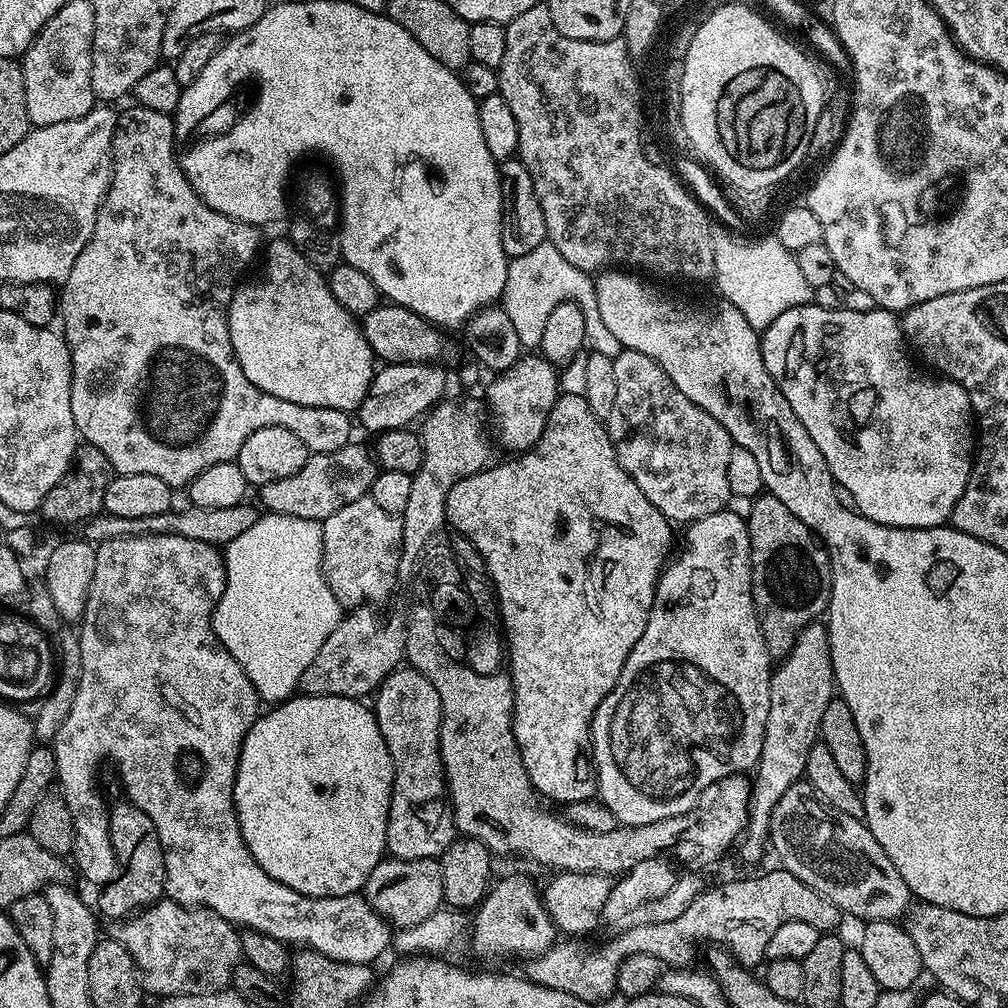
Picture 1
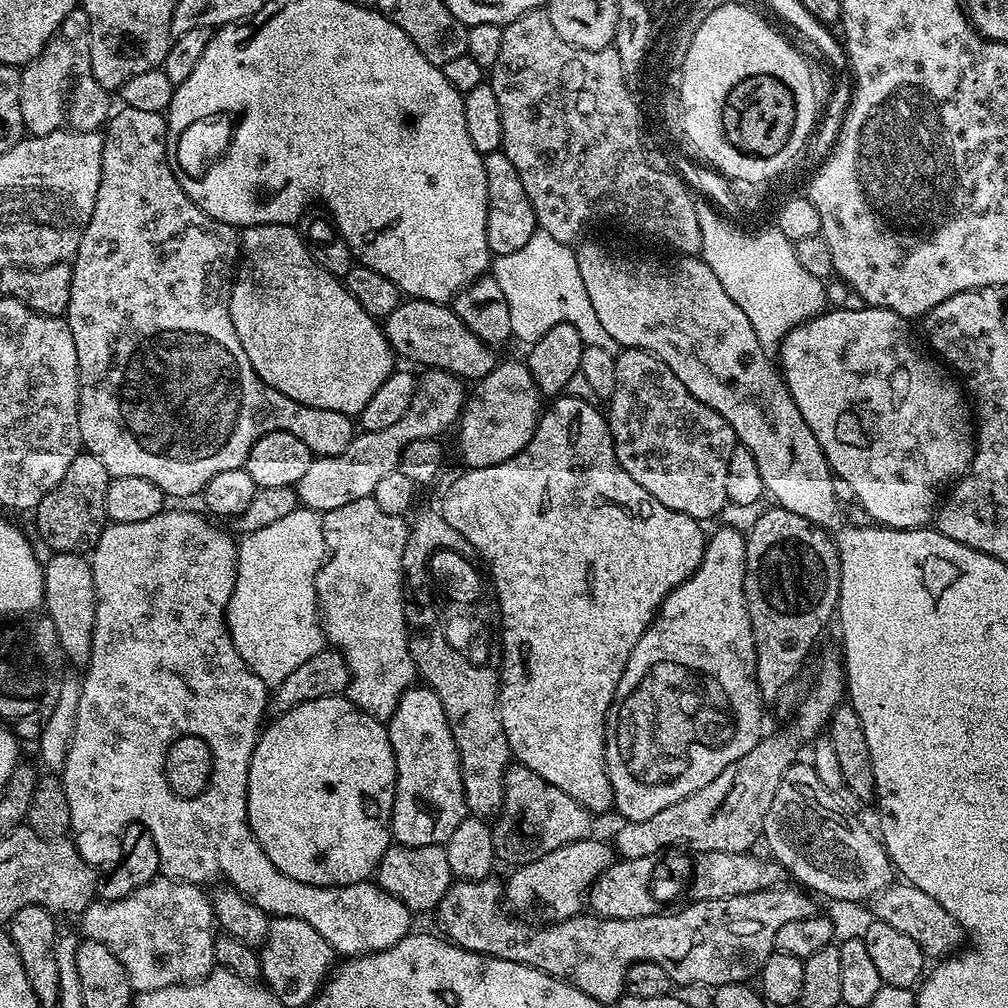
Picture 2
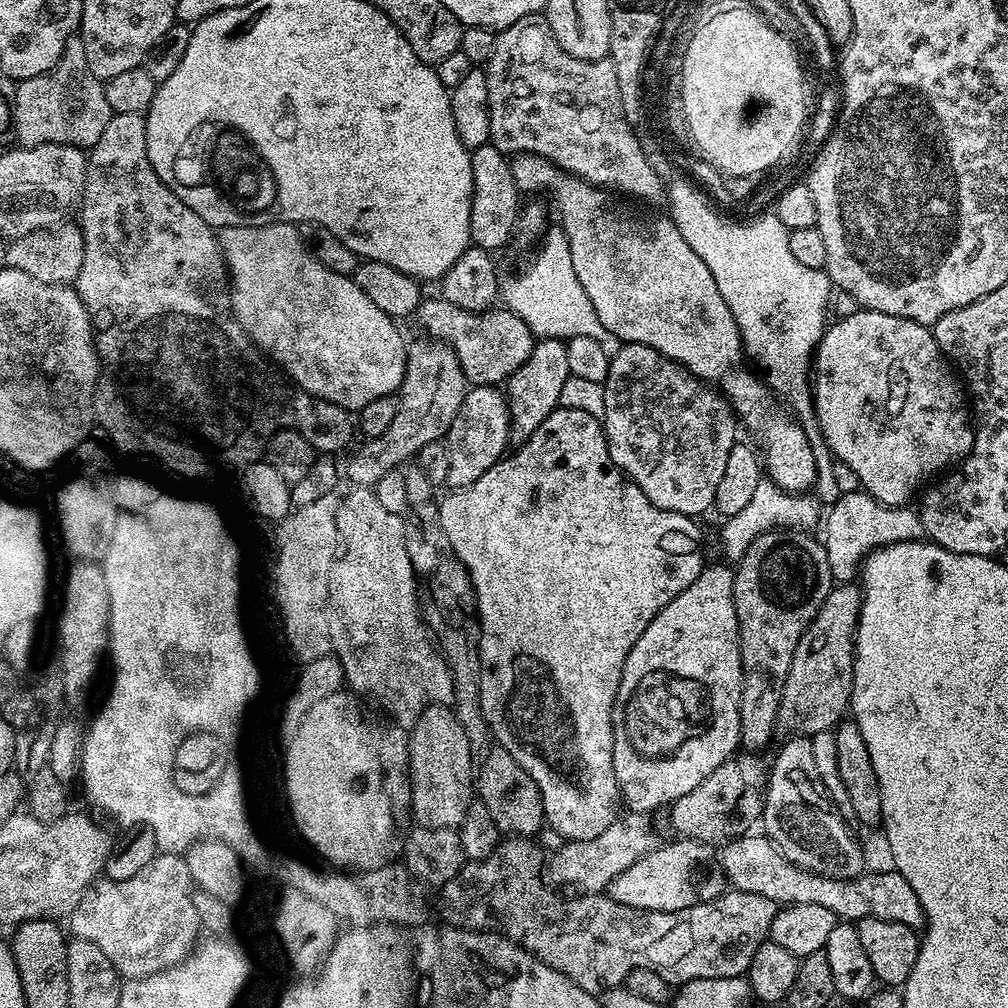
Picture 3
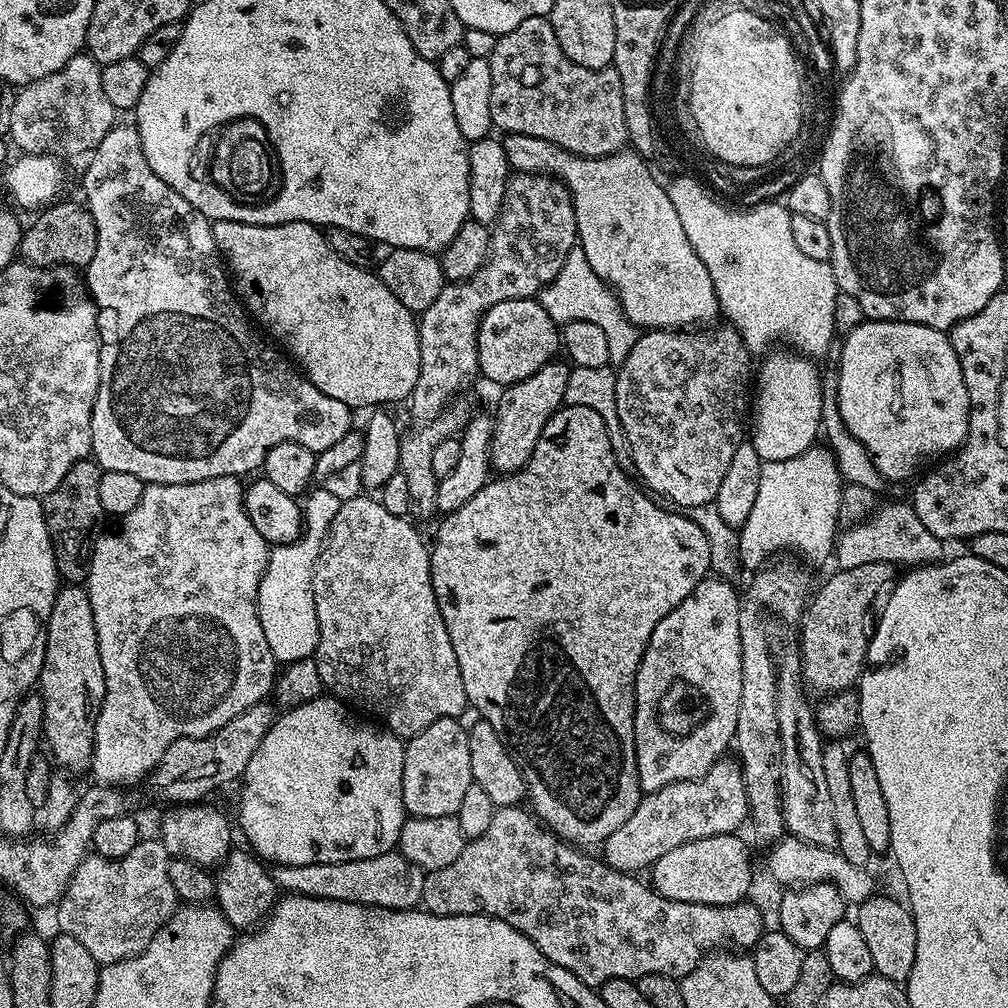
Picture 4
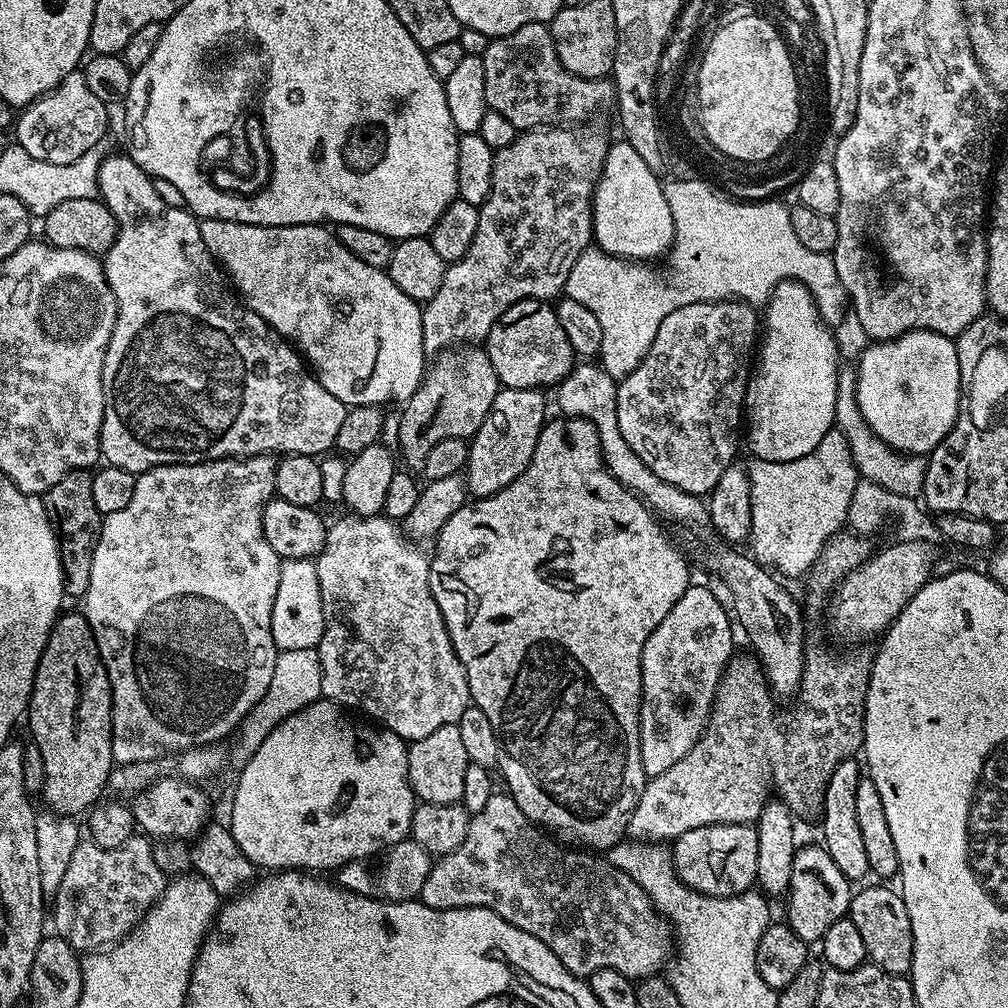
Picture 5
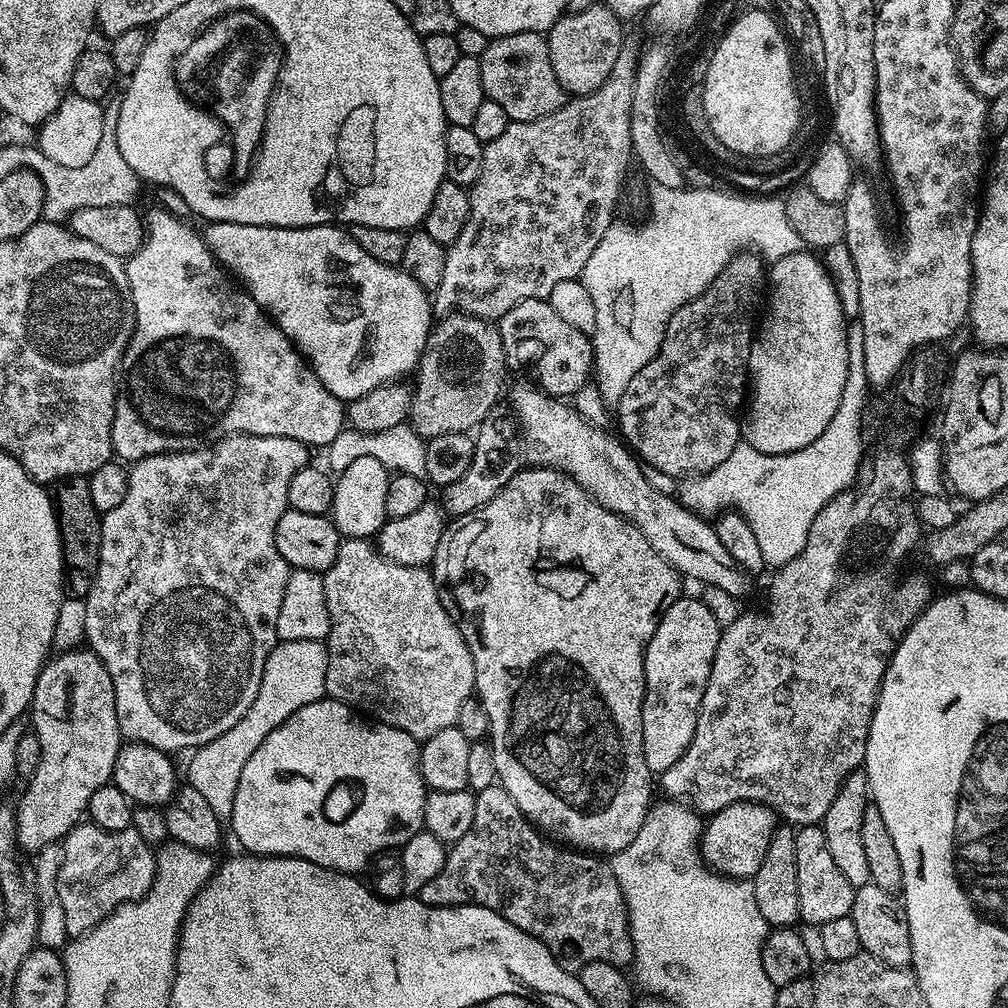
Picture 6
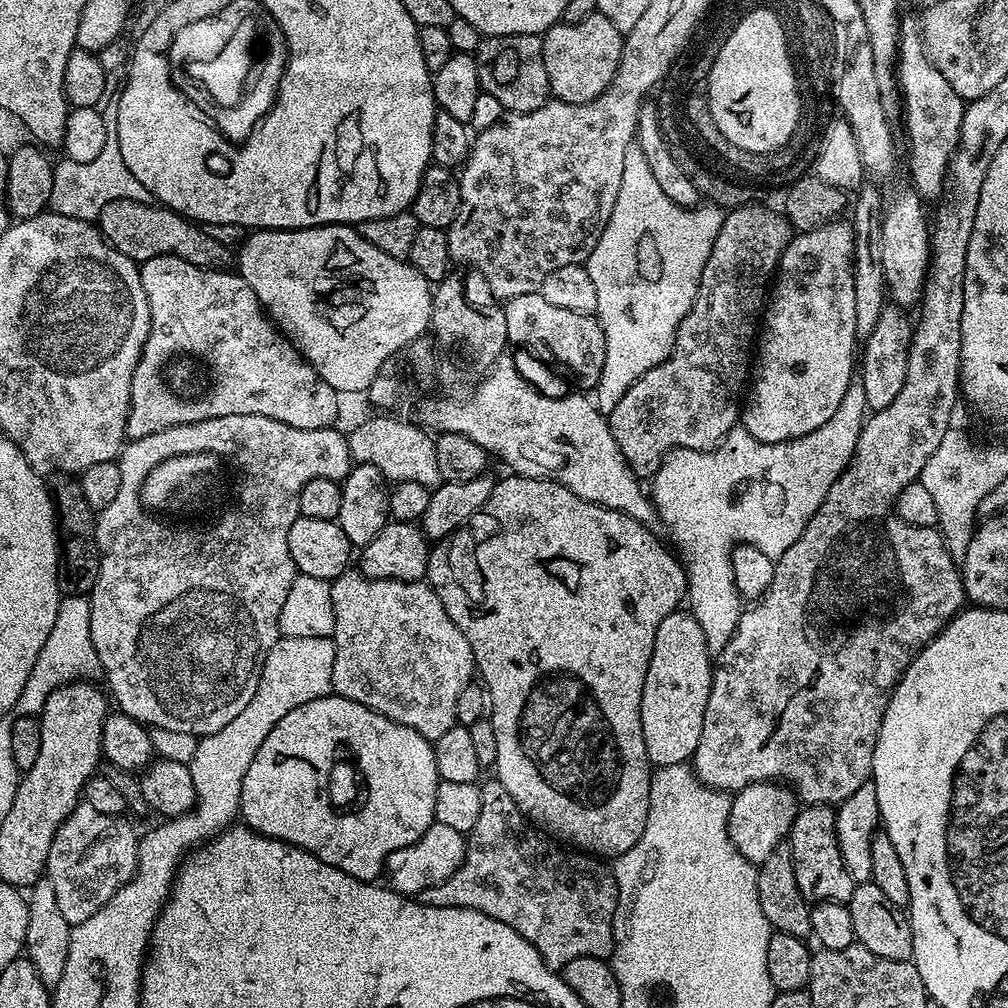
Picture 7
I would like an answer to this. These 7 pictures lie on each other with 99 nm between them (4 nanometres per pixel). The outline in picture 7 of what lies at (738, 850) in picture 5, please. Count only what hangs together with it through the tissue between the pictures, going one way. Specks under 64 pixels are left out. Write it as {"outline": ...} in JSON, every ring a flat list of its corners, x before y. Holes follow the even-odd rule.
{"outline":[[780,782,751,784,741,788,732,796,732,805,728,815,728,837,736,849,755,865,759,865,778,845,789,839,792,823,798,811,795,792]]}

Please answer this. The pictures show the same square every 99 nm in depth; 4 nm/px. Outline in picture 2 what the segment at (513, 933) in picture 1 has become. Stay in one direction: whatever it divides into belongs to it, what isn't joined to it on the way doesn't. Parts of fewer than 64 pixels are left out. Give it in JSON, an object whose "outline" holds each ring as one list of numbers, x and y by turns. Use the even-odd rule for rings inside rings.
{"outline":[[597,838,570,842,558,850,550,850,550,854,542,854,529,864,519,865,516,872,506,880,506,900,509,905,520,908,528,900,528,892,537,896,552,911,553,921,569,920,581,911,582,903,588,895,593,882,614,863,614,848,611,843,603,844]]}

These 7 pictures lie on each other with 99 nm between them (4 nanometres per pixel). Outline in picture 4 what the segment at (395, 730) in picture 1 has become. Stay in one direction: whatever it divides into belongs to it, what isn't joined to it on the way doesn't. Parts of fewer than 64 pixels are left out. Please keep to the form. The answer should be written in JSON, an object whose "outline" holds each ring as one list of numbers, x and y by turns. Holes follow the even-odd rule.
{"outline":[[454,716,438,718,438,722,430,722,426,730,422,730,405,743,402,798,404,811,408,816,455,816,458,806,462,806,462,798,473,783,468,729,460,723]]}

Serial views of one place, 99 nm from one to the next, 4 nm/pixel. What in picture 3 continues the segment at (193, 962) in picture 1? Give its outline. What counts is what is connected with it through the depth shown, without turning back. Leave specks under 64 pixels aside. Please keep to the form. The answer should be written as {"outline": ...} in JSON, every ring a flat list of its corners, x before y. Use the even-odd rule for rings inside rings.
{"outline":[[160,852,130,878,97,879,68,913,66,928,72,936,94,942,110,958,114,970,130,980,178,963,192,951,201,931,183,859,170,852]]}

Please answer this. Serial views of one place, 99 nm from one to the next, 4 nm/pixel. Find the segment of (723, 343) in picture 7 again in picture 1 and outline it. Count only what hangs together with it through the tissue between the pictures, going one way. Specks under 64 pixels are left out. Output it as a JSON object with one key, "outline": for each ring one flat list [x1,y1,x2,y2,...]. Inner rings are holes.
{"outline":[[629,348,623,349,614,357,614,375,618,381,618,391,614,397,614,407,606,417,608,436,616,451,618,462,630,478,646,494,646,498,669,522,687,526,706,514,714,514,727,509,728,498,732,495,727,481,726,466,730,462,733,448,732,436,714,417,699,408,646,354,638,354]]}

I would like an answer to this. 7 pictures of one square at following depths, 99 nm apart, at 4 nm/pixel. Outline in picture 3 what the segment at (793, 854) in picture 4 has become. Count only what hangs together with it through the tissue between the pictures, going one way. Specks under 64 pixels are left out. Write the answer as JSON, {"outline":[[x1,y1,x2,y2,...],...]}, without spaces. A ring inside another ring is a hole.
{"outline":[[745,834,729,840,723,845,723,875,735,891,762,894,778,906,789,904,813,904,826,906,841,921,859,922,862,918,882,918,890,922,902,922,920,930,925,927,924,910,918,894,910,890,910,882,895,870,889,872,869,871,852,880,839,880,829,876,816,876,799,868,796,863,780,851,780,847,767,834,752,836]]}

